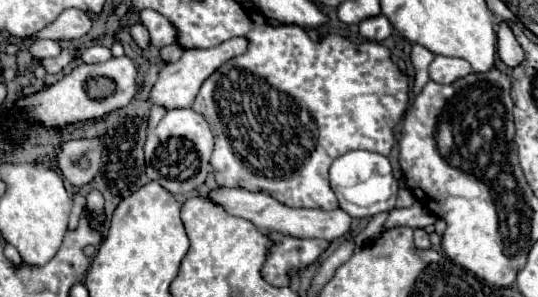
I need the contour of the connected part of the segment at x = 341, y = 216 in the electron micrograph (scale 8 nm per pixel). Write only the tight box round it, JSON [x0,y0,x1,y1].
[207,189,351,239]

